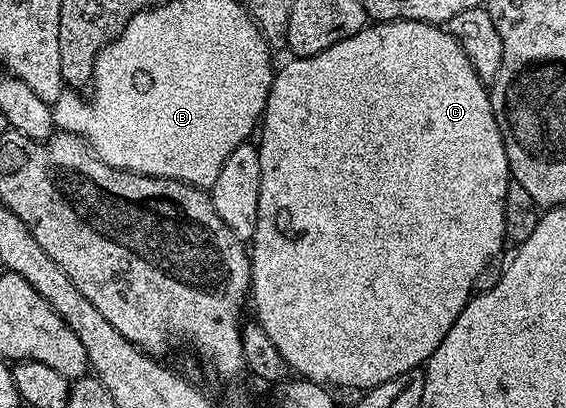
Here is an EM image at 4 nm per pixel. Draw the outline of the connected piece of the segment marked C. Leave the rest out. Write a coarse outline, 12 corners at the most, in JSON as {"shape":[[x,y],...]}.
{"shape":[[447,29],[275,71],[255,321],[289,371],[419,370],[506,246]]}

